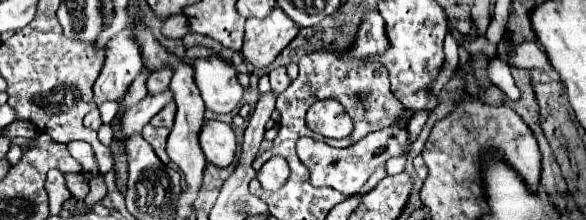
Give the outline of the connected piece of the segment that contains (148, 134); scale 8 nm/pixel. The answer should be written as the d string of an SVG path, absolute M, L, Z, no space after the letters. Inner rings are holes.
M145 125L143 131L141 131L143 139L153 147L153 151L157 153L157 157L163 161L163 163L169 163L169 157L165 153L165 141L167 141L167 135L169 131L167 129L161 129L161 127L153 127L153 125Z

